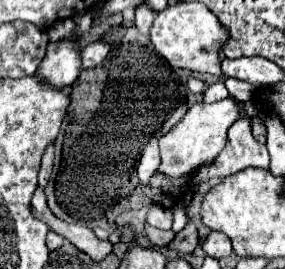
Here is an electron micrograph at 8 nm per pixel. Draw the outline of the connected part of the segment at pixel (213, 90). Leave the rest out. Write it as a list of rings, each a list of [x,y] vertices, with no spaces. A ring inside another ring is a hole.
[[[216,81],[216,83],[212,83],[212,85],[208,85],[208,87],[204,89],[204,103],[214,103],[214,101],[224,99],[224,97],[228,97],[228,95],[230,95],[230,93],[228,93],[226,85],[224,85],[222,81]]]

